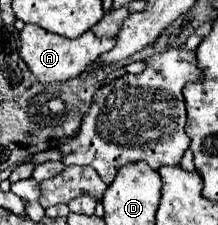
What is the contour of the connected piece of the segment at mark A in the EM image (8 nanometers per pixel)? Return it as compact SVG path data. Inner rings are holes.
M25 24L21 30L21 50L19 56L25 60L29 66L31 74L41 82L41 84L51 84L51 82L67 82L71 78L77 78L83 74L103 52L111 50L115 46L115 38L97 38L91 30L81 34L75 40L61 38L59 34L51 34L43 30L41 26L35 24Z

